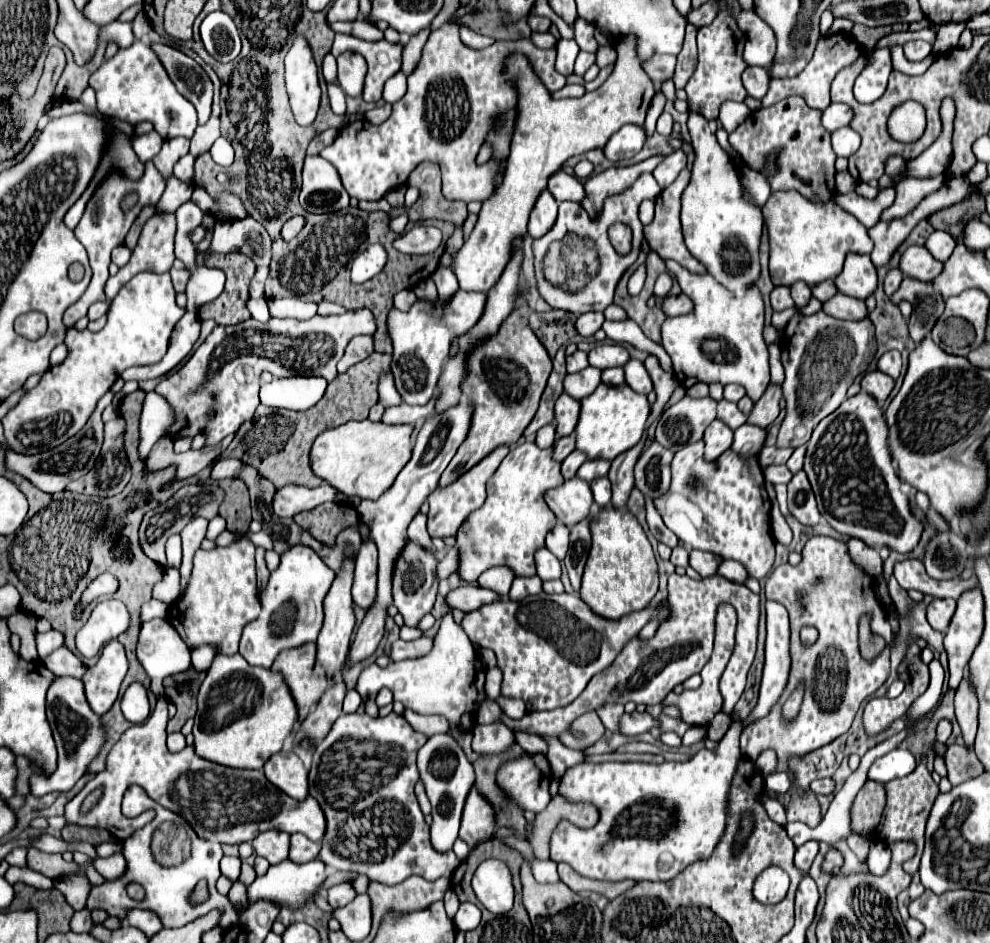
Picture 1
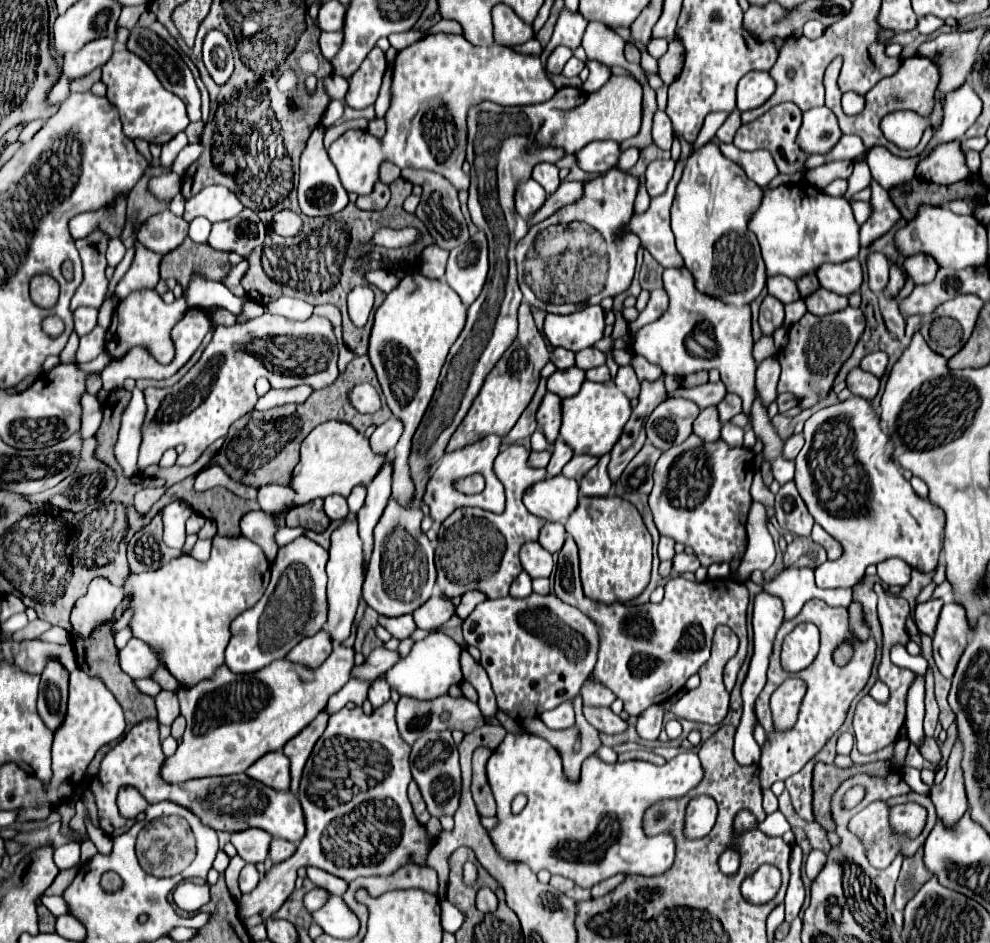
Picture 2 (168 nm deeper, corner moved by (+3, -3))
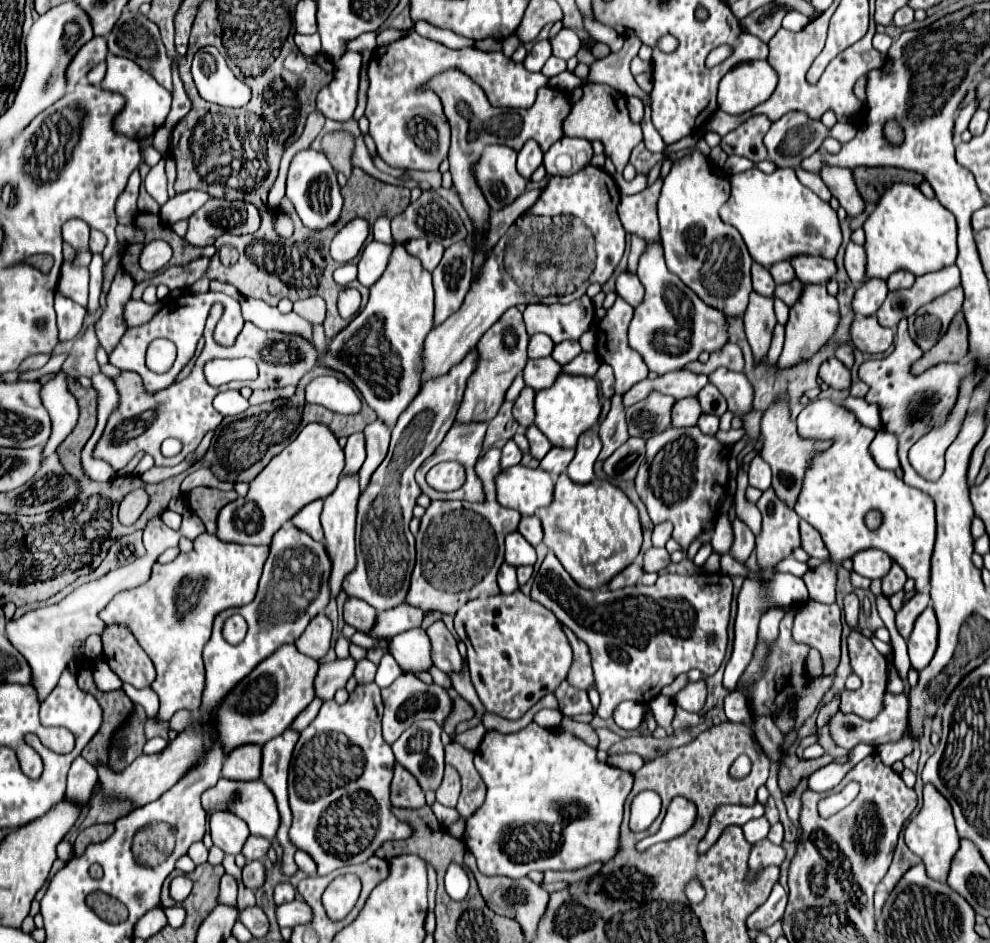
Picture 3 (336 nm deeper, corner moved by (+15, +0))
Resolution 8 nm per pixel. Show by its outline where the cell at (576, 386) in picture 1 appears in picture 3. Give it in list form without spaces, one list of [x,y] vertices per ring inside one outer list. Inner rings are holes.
[[[552,357],[528,359],[528,363],[522,371],[522,377],[528,387],[532,387],[534,391],[540,391],[540,389],[554,385],[560,371],[562,371],[562,367]]]

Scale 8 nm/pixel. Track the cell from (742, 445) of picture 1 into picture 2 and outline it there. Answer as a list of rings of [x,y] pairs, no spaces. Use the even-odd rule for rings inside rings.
[[[724,422],[722,424],[722,440],[730,446],[730,448],[736,448],[736,446],[742,446],[744,442],[744,430],[730,424],[730,422]]]

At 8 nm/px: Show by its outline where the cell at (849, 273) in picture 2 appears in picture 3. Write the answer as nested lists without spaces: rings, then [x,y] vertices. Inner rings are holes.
[[[814,255],[792,257],[790,265],[794,267],[796,277],[802,283],[826,283],[836,273],[834,261],[828,261],[824,257],[814,257]]]

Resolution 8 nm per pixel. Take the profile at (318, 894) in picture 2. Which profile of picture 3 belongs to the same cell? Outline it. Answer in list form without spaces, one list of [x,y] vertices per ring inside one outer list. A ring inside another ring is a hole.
[[[278,883],[274,887],[274,903],[280,905],[280,903],[286,903],[286,901],[292,901],[296,895],[296,889],[290,885],[290,883]]]

